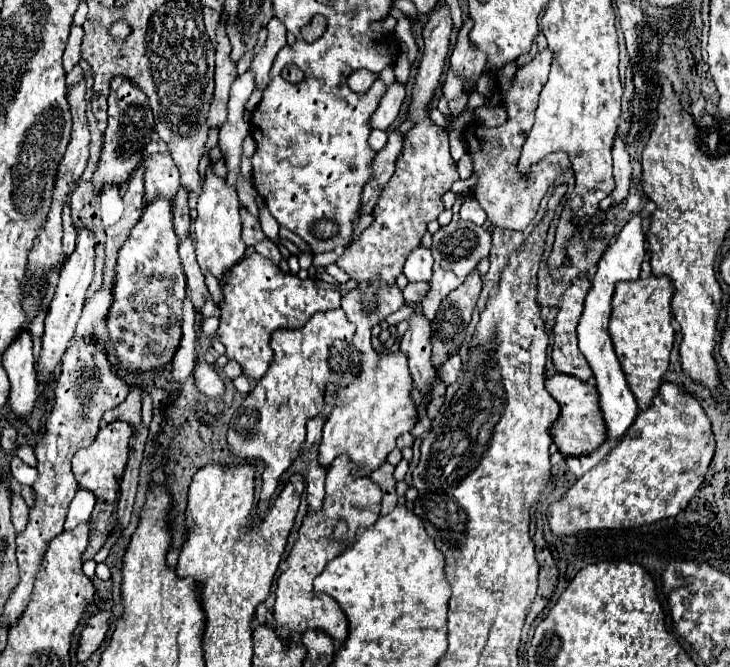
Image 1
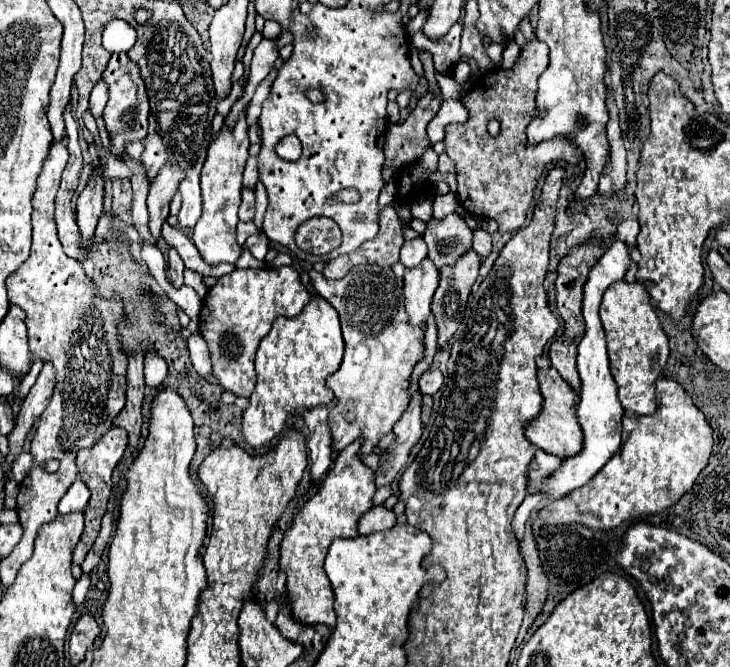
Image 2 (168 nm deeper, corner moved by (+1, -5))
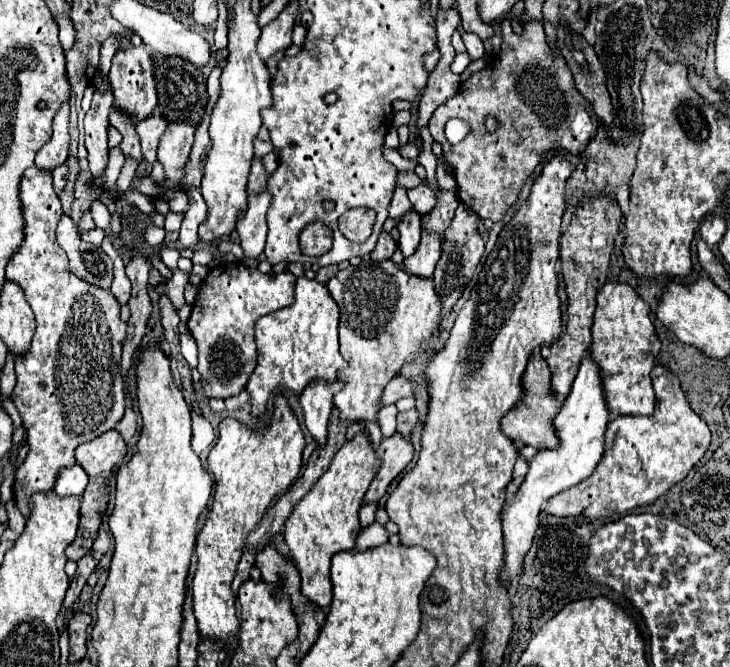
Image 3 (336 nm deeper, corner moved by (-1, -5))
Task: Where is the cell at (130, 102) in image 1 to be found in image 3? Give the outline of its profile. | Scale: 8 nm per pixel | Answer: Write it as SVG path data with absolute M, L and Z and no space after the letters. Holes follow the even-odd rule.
M130 45L122 47L114 55L108 79L112 83L116 107L122 107L122 111L132 115L136 123L146 115L152 115L158 97L156 97L156 83L154 83L154 53L150 53L148 47L130 47Z

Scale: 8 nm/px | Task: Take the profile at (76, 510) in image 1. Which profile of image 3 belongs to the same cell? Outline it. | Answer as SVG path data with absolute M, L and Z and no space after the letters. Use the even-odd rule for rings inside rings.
M80 465L74 467L62 467L56 475L56 483L54 483L54 491L58 495L74 495L74 497L82 497L82 491L88 483L88 475Z

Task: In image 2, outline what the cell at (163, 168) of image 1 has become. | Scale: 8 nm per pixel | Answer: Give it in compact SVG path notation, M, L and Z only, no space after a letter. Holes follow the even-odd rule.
M148 135L144 141L144 153L142 153L142 165L146 169L148 181L154 181L154 177L158 175L158 171L168 165L172 159L162 143L162 139L158 135Z

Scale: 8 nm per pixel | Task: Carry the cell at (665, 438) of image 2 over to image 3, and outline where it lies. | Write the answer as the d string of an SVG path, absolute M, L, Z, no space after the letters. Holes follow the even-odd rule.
M656 365L652 369L656 389L656 409L650 417L626 415L616 417L606 429L606 447L594 473L576 487L554 495L546 511L556 517L612 517L640 505L654 503L674 483L682 481L688 471L704 457L710 445L708 425L690 409L684 391L674 373Z

